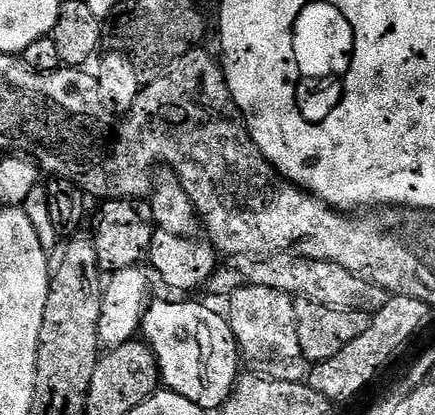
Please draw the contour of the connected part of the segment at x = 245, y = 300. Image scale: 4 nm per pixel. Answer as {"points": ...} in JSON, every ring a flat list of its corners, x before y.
{"points":[[243,286,227,299,226,317,232,326,243,365,251,373,270,381,303,383,308,377,310,363,298,340,296,303,291,294,274,288]]}

